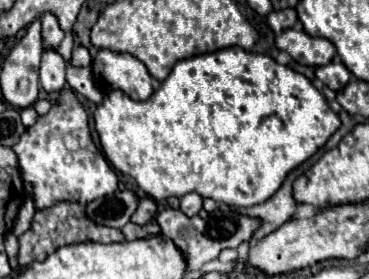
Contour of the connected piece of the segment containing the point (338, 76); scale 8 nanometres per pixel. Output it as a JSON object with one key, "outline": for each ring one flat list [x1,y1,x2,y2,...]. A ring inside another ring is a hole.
{"outline":[[330,62,330,64,326,64,326,66,320,66,318,70,316,70,316,76,330,88,330,90,340,90,340,88,344,88,346,84,348,84,348,80,350,80,350,70,342,64,342,62]]}

